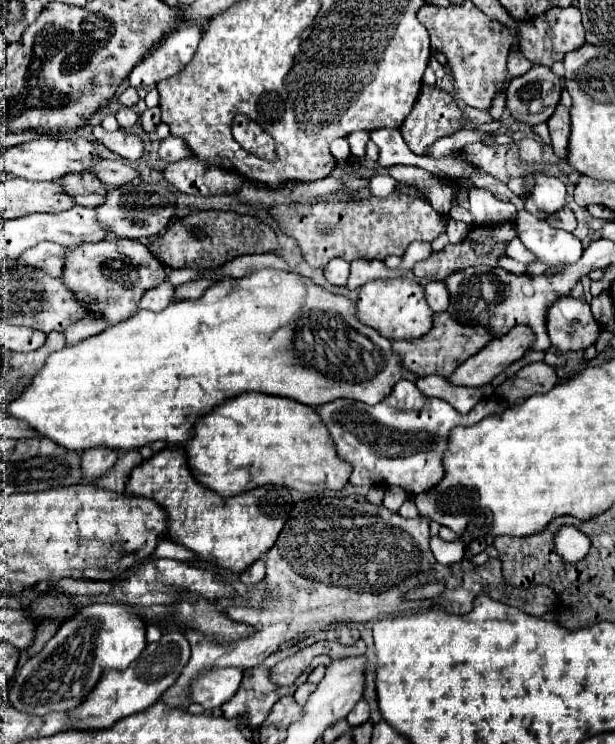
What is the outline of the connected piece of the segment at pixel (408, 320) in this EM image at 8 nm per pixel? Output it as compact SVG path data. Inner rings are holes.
M390 277L390 279L376 279L360 287L358 301L356 301L356 317L362 323L384 333L384 337L390 337L392 341L398 341L398 339L408 341L414 337L422 337L424 333L430 331L434 313L430 311L424 299L422 285L410 279Z

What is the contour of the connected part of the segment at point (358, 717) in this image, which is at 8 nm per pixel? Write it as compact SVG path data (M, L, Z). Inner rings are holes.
M364 699L358 701L358 703L354 705L354 709L348 713L346 721L348 721L350 727L356 727L356 725L362 725L364 721L368 721L368 703L366 703Z

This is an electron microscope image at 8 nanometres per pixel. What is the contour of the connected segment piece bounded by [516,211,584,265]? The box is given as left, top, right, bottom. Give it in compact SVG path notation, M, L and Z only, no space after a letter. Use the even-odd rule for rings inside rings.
M520 211L516 217L516 231L524 247L540 263L576 263L582 257L582 243L562 229L550 227L546 221Z

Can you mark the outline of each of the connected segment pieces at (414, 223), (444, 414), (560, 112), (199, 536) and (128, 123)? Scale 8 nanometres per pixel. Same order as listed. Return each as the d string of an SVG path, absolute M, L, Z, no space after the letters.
M244 179L242 189L238 191L238 199L252 203L256 207L268 207L270 213L276 217L276 221L280 223L280 229L294 237L300 245L302 257L310 267L316 269L324 269L324 265L334 259L334 257L342 257L346 261L356 261L356 259L378 259L384 261L390 255L404 255L406 247L412 241L434 241L438 235L442 235L446 231L446 223L442 221L442 215L438 211L434 211L434 207L430 205L428 199L420 199L416 195L406 195L406 193L390 193L388 197L370 197L370 199L362 199L362 201L336 201L336 199L328 199L328 201L312 201L312 199L302 199L298 203L290 201L290 189L296 185L296 181L288 181L286 185L280 187L266 187L262 183L252 183Z
M400 379L392 393L376 405L354 399L334 399L314 409L334 439L338 457L352 465L350 485L400 485L408 495L418 495L434 487L444 475L442 451L448 431L456 425L474 425L504 407L504 401L492 397L480 401L470 413L462 415L448 401L426 397L412 381Z
M562 89L560 103L554 111L554 115L548 119L550 127L550 145L558 157L566 157L568 147L568 135L570 135L570 95L566 89Z
M182 447L180 451L164 449L138 465L130 475L126 491L134 497L152 499L166 511L170 541L184 545L198 559L234 573L242 573L272 549L294 505L290 491L276 485L264 485L228 499L220 497L194 481Z
M120 107L118 113L116 113L116 119L118 119L118 125L122 129L128 129L128 127L132 127L138 121L138 115L130 107Z

